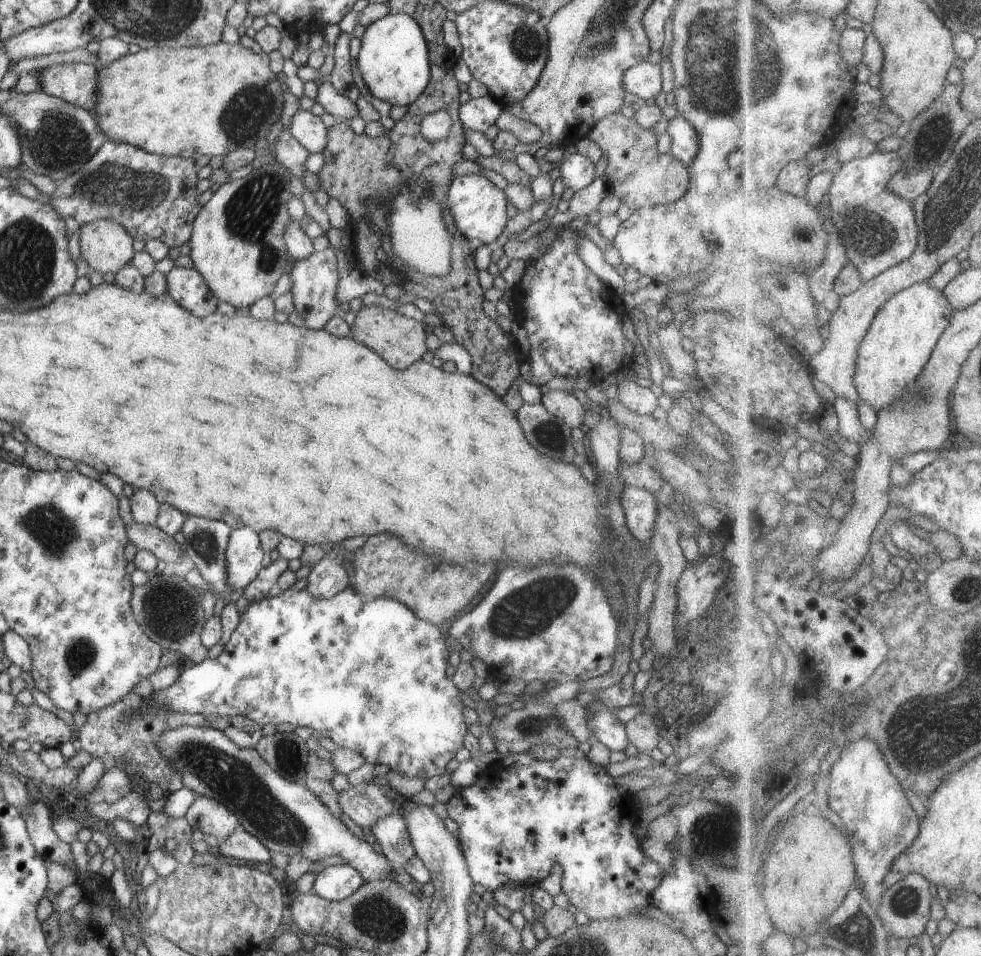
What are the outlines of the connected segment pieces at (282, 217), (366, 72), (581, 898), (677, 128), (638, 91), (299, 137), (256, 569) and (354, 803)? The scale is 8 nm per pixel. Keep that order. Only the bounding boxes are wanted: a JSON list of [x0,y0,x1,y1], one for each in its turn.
[[190,161,294,308],[356,13,431,106],[447,753,664,921],[667,116,699,166],[622,60,662,100],[290,111,328,153],[225,526,266,591],[339,781,394,828]]

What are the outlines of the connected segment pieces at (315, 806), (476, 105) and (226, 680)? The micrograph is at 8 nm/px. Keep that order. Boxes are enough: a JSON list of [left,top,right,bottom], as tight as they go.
[[153,726,394,883],[459,94,502,134],[138,586,468,780]]

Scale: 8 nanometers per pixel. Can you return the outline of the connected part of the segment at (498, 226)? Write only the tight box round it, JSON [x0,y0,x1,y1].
[448,174,509,245]

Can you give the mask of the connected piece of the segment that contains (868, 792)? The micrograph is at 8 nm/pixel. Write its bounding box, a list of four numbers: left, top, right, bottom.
[829,737,923,910]

